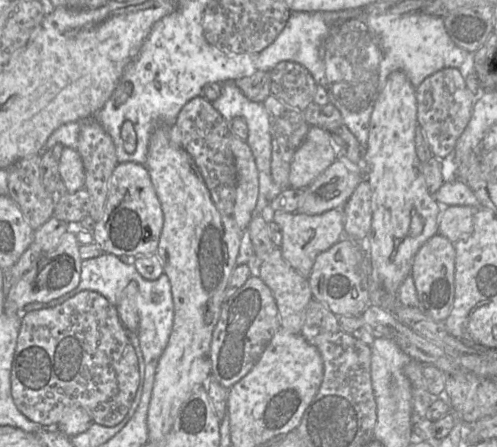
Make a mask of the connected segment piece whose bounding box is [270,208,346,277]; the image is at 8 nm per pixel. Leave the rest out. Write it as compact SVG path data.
M342 208L332 209L322 214L287 213L271 211L271 220L277 222L283 231L280 246L285 261L304 277L309 277L316 257L336 244L344 234L344 212Z

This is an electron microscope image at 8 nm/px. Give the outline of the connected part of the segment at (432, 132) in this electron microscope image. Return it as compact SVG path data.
M443 68L426 77L416 88L417 121L423 128L432 153L439 159L451 155L468 125L475 95L467 88L458 68Z

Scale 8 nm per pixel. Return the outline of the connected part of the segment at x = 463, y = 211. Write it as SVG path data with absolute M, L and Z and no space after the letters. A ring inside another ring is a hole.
M447 206L440 213L438 233L456 243L469 236L474 228L474 213L477 208L472 206Z

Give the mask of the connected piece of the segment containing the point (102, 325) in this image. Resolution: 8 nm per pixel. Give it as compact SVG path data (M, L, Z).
M83 290L61 304L21 313L21 324L11 367L10 380L11 395L17 409L30 421L36 422L45 428L56 428L64 412L70 406L80 406L88 412L94 423L112 427L123 420L135 397L139 382L139 366L134 347L127 336L127 330L119 319L116 307L98 292Z

